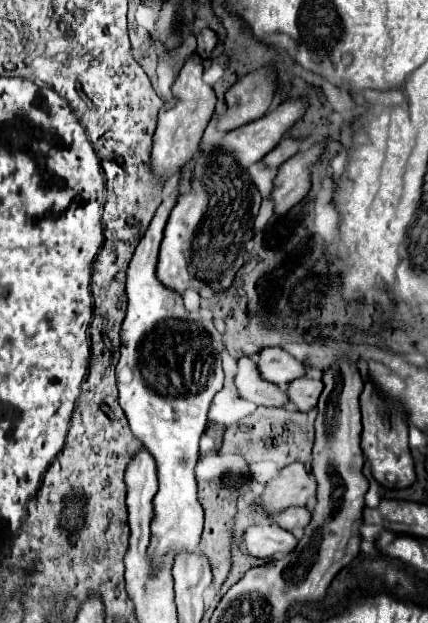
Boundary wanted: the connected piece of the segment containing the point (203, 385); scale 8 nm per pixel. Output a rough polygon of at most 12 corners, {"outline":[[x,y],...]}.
{"outline":[[127,271],[119,403],[157,461],[151,559],[195,551],[195,465],[223,337],[155,277]]}

